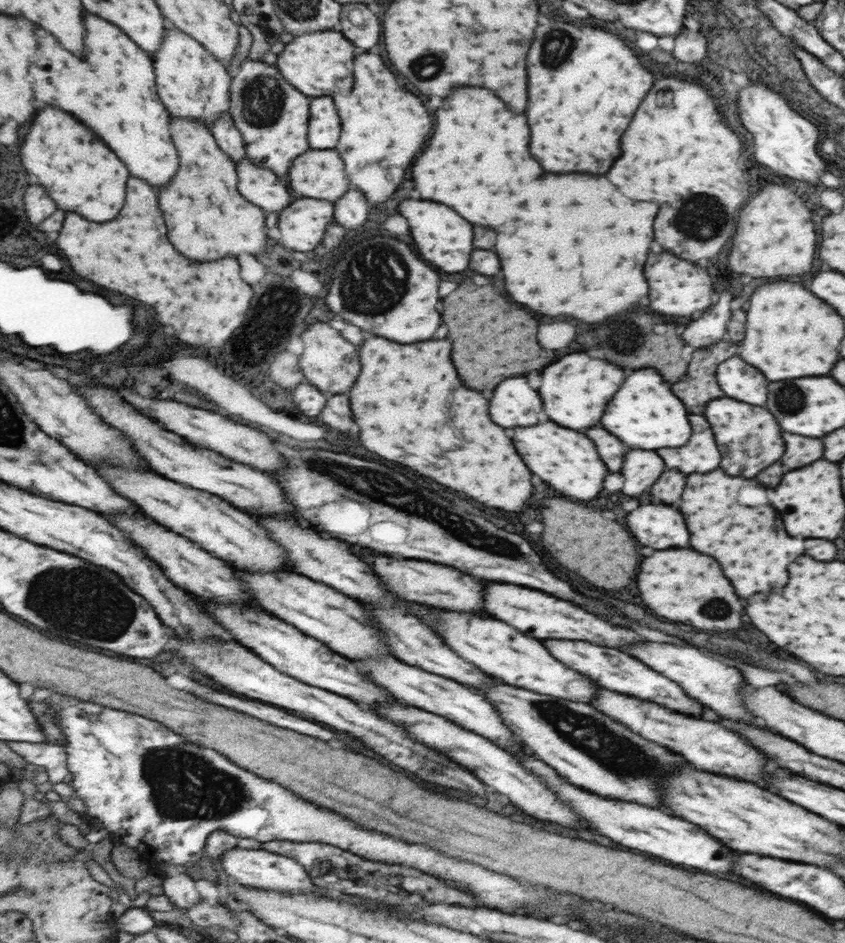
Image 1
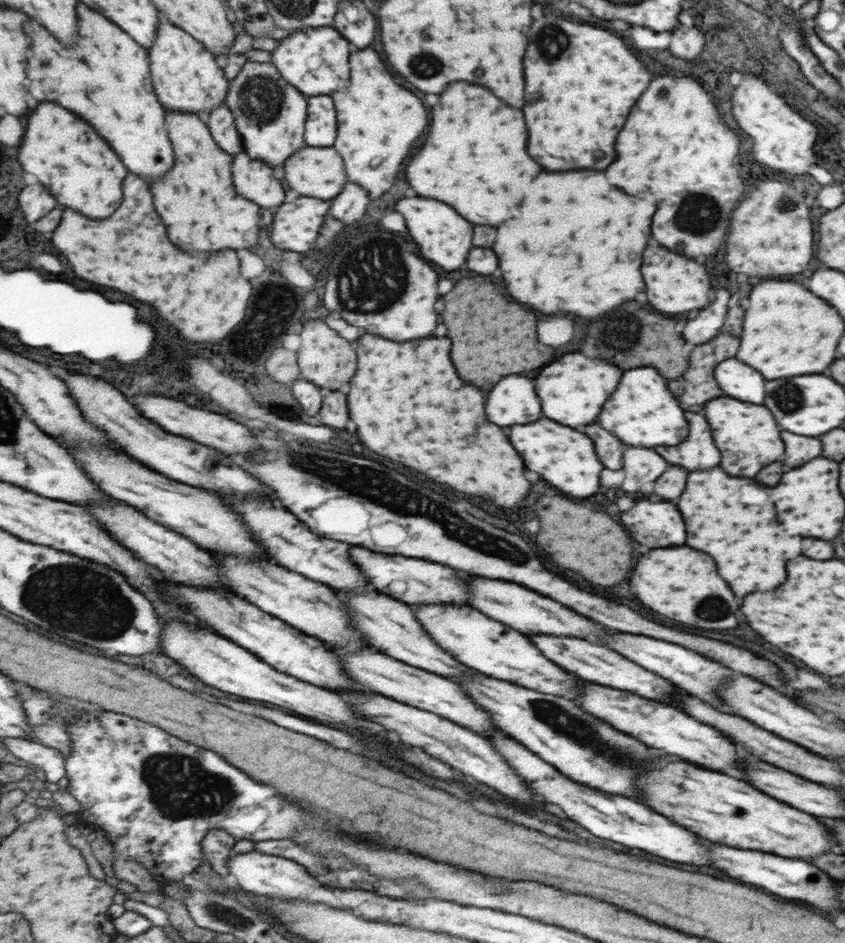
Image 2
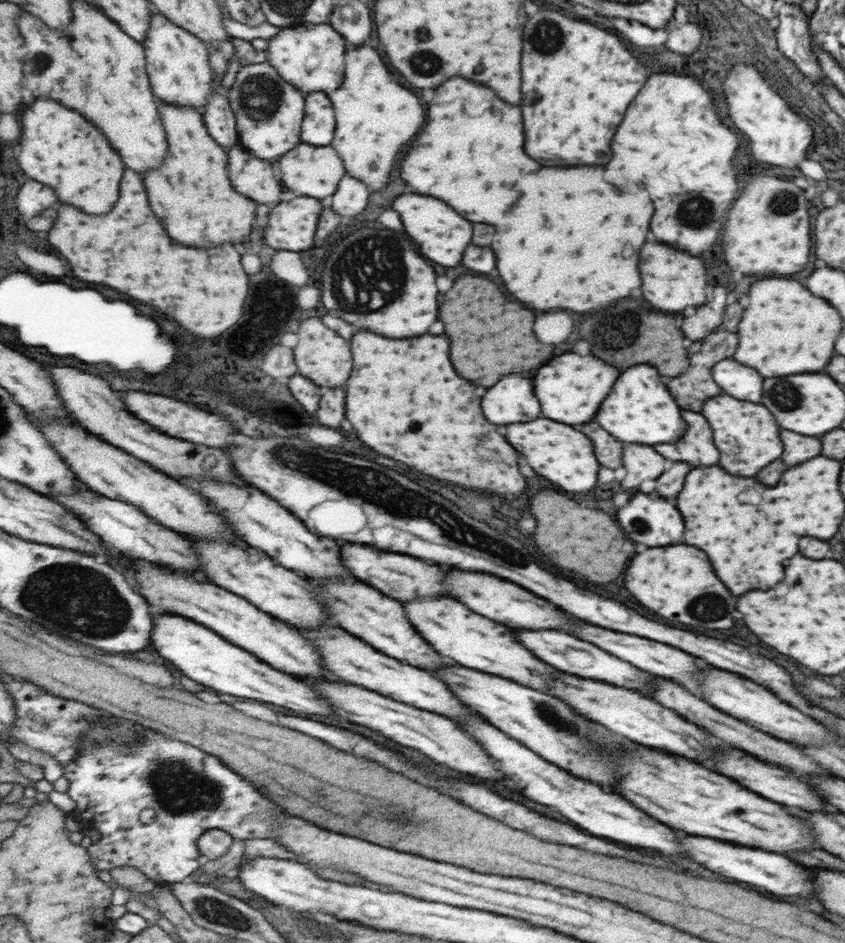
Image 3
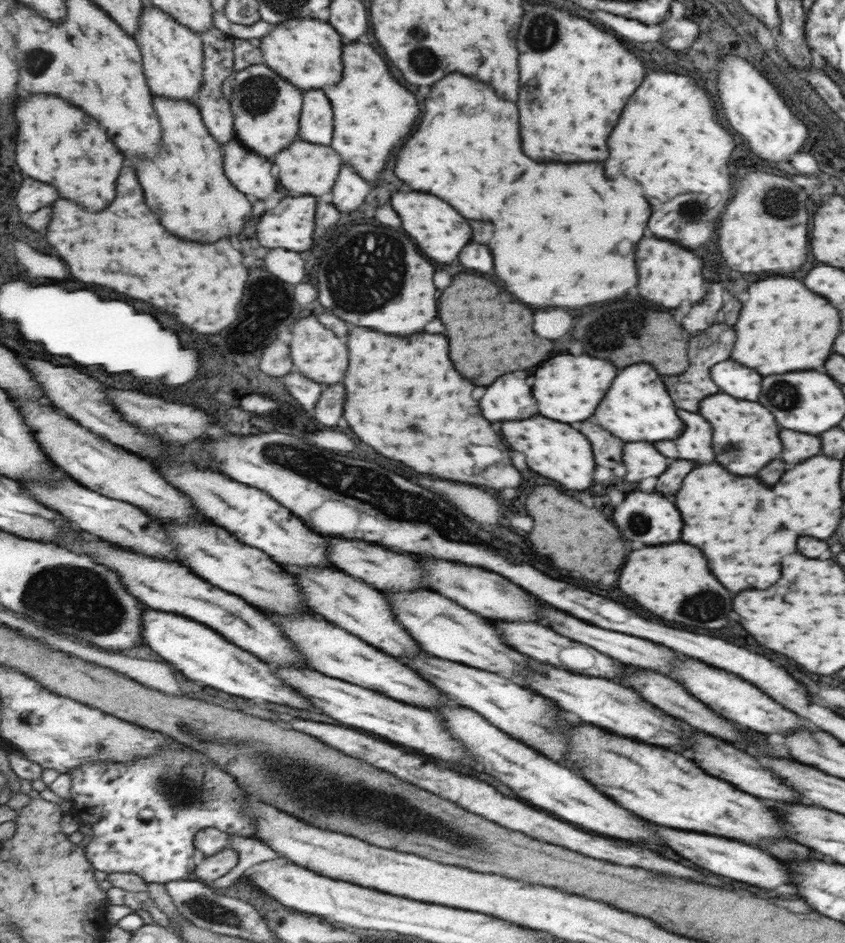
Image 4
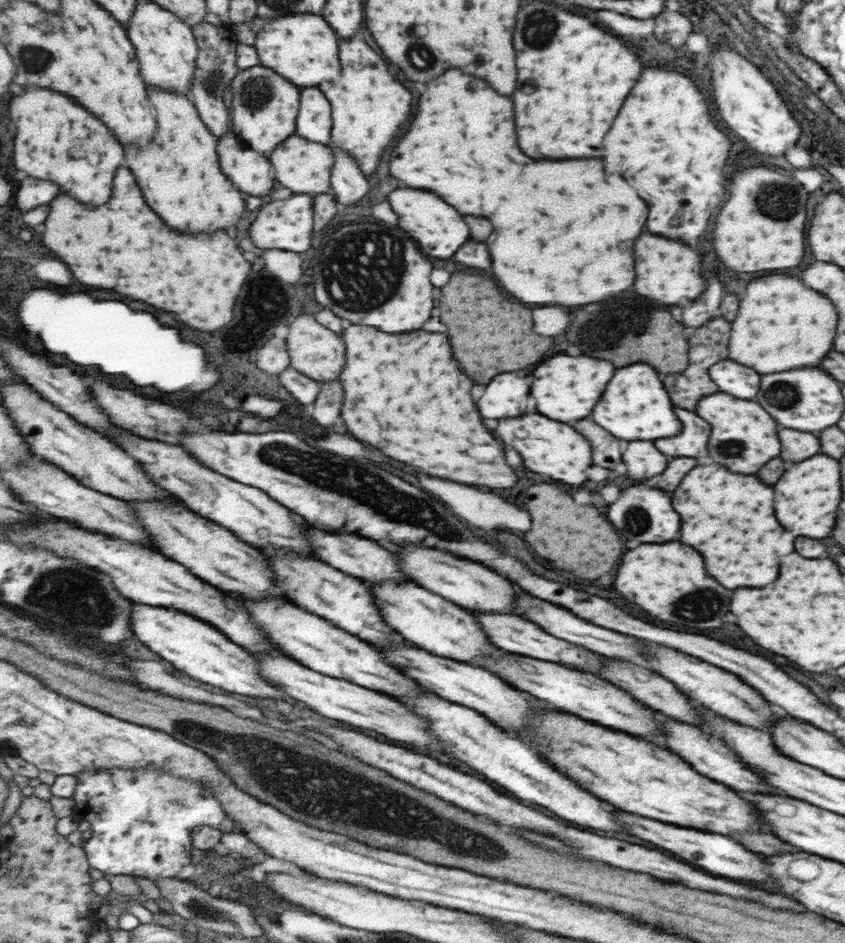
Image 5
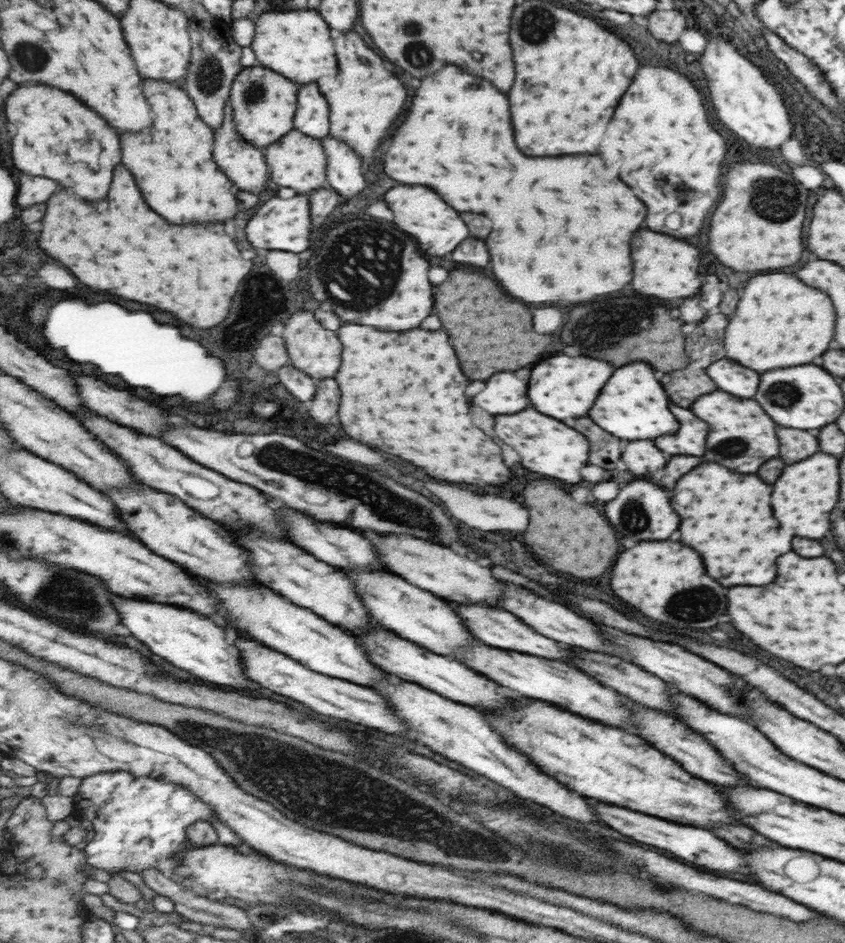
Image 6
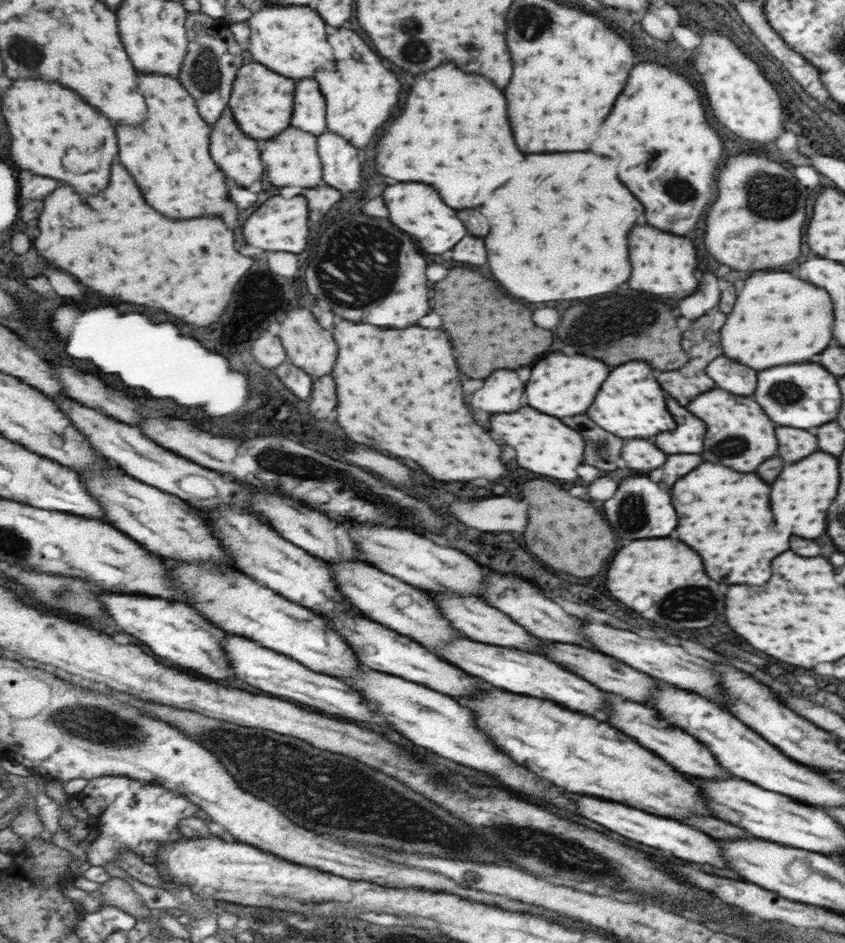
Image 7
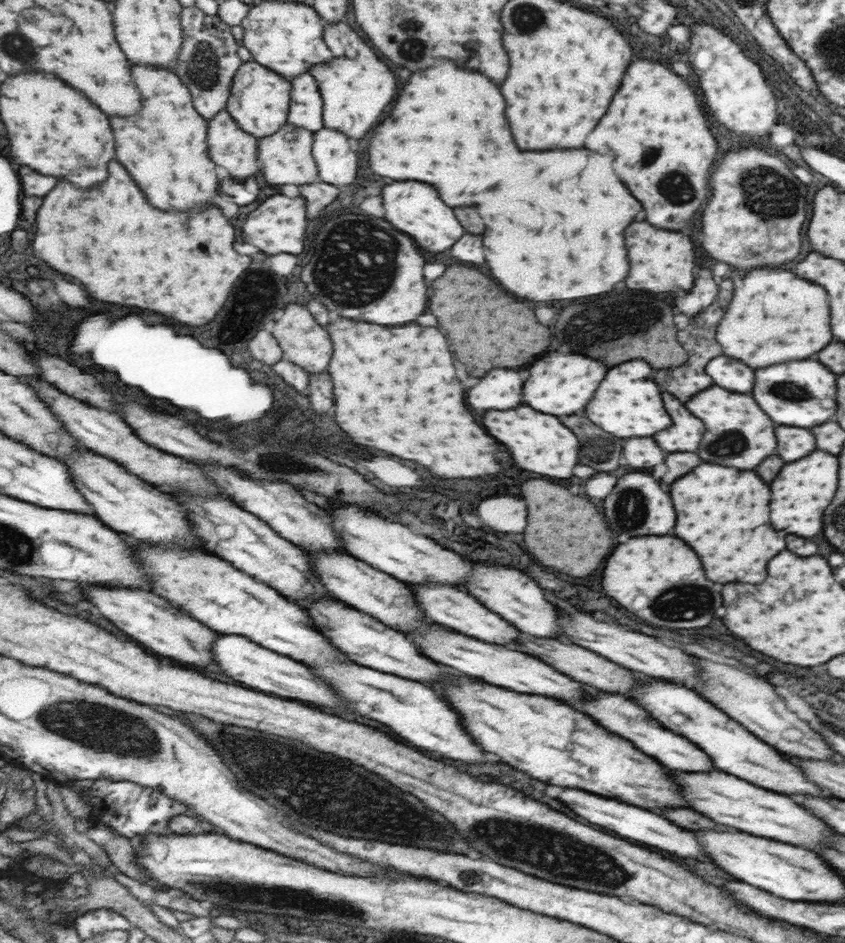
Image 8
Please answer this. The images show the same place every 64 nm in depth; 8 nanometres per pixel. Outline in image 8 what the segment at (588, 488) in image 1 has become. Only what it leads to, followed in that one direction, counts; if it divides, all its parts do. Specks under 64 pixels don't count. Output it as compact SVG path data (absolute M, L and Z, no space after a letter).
M523 406L507 412L485 412L481 424L487 424L487 428L491 428L491 436L511 450L511 458L519 468L549 478L569 478L571 468L577 464L579 442L571 430L557 422L555 416L547 416Z

